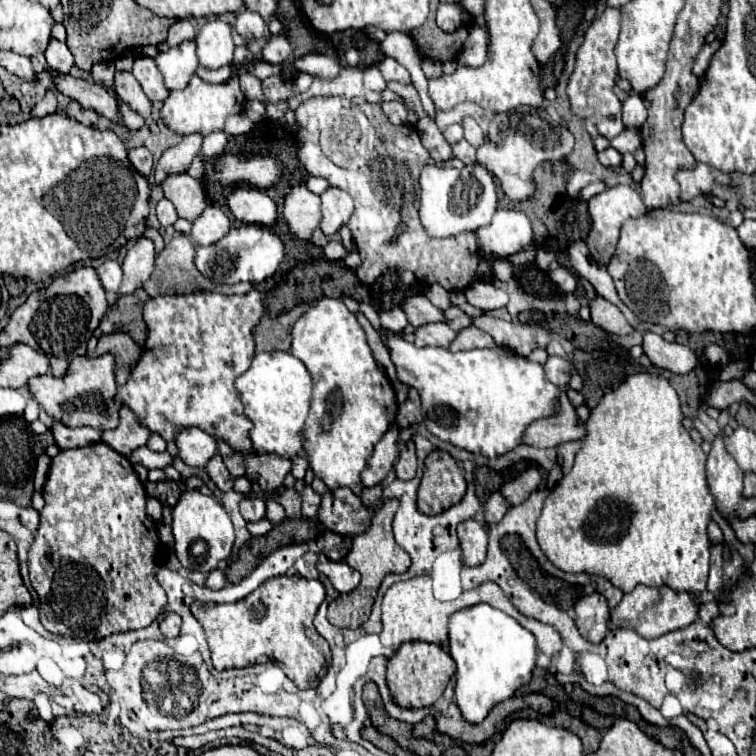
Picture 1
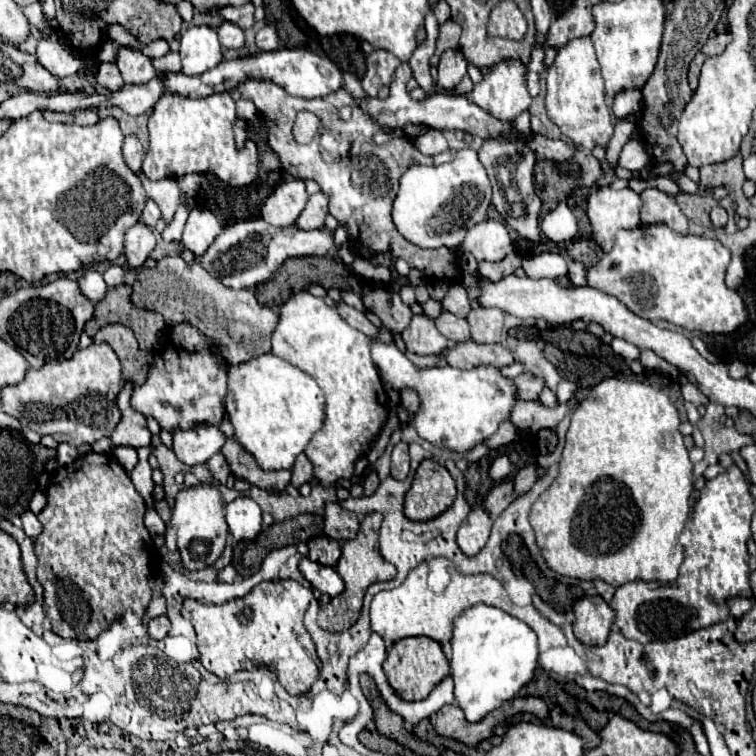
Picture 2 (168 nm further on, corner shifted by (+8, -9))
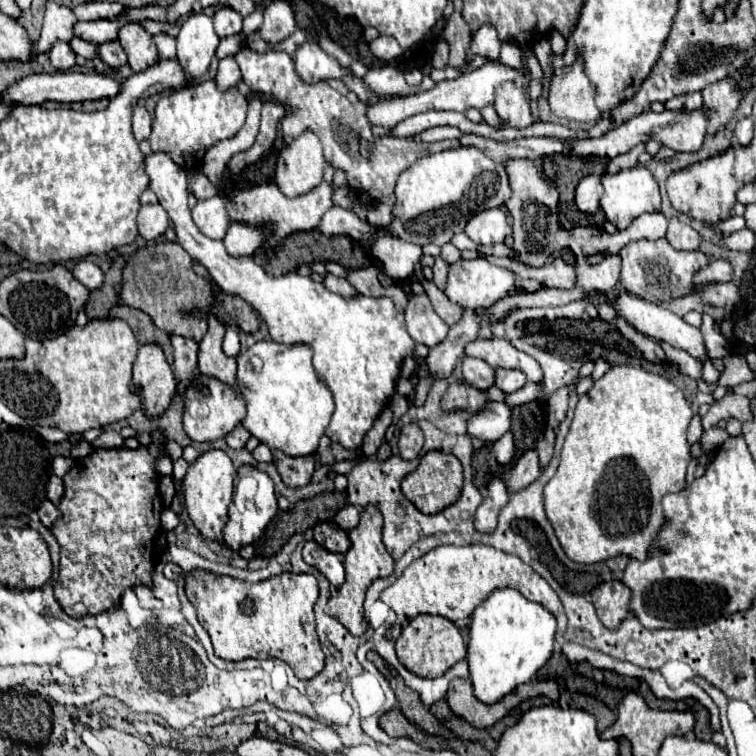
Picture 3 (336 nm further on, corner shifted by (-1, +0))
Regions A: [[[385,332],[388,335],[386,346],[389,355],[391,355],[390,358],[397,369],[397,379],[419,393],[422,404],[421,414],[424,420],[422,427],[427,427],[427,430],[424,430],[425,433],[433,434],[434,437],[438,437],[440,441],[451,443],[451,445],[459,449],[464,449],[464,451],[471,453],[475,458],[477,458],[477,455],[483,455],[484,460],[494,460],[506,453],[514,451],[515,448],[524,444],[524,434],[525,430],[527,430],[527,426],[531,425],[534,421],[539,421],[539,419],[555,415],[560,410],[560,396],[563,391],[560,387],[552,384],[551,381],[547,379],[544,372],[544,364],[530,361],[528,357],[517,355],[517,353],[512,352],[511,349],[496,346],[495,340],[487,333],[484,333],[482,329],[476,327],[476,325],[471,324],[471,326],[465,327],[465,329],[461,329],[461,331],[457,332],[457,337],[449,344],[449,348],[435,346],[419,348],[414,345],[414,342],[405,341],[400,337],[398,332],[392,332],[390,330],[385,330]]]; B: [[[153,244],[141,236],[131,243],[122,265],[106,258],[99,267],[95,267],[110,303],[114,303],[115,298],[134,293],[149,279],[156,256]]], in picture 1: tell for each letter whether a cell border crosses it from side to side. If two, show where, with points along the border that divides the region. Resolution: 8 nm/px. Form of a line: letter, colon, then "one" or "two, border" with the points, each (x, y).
A: two, border (496, 346), (492, 348), (478, 347), (454, 352), (447, 349)
B: two, border (122, 265), (122, 280), (116, 290), (115, 297)

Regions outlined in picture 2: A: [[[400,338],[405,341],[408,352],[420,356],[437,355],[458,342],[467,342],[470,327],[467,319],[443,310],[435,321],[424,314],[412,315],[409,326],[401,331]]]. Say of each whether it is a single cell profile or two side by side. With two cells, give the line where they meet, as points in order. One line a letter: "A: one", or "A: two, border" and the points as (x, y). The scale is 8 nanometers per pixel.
A: two, border (435, 321), (436, 329), (451, 345)

